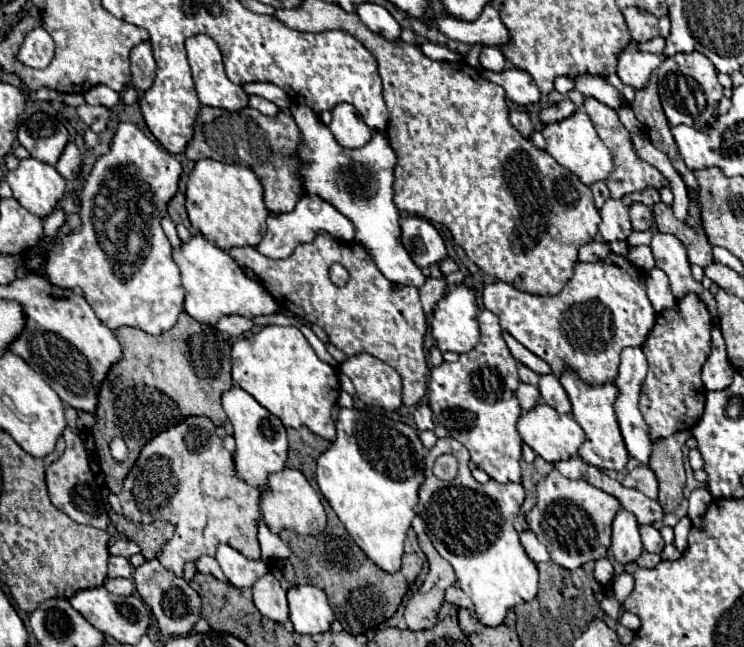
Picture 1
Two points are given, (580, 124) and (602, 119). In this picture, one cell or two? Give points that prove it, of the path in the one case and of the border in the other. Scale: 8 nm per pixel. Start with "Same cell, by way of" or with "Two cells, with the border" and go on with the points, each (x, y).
Two cells, with the border (583, 109), (591, 118), (601, 141), (609, 148), (612, 155), (614, 167), (606, 180)

